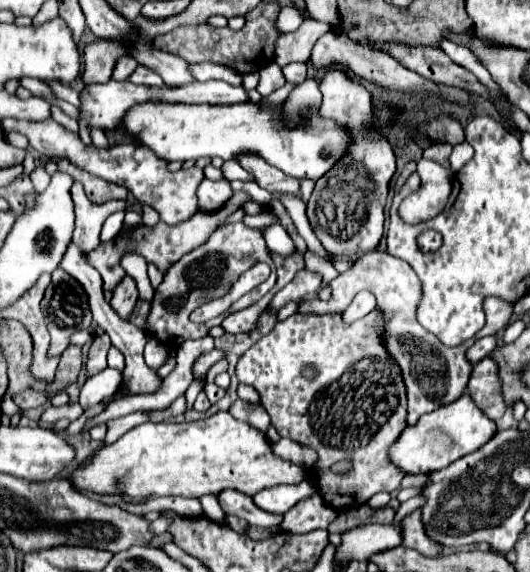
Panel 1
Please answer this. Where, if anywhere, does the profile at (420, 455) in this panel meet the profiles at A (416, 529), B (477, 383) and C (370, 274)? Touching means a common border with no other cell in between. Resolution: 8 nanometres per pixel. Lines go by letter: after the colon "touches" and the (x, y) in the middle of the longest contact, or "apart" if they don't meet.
A: apart
B: touches (479, 407)
C: touches (436, 408)

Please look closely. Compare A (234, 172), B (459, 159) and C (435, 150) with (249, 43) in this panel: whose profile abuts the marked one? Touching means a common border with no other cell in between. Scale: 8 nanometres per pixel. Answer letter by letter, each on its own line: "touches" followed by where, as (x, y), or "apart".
A: apart
B: apart
C: apart

